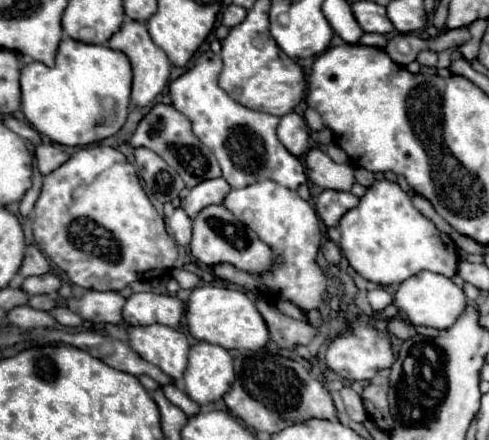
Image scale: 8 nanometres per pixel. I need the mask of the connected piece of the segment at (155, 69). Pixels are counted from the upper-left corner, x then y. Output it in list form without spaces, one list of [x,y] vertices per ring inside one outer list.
[[[125,20],[123,26],[119,28],[119,32],[115,32],[109,40],[109,46],[113,50],[121,50],[127,54],[131,66],[133,66],[133,92],[131,92],[131,102],[137,106],[147,106],[149,102],[153,102],[163,88],[169,82],[169,68],[171,62],[167,58],[167,54],[151,40],[147,26],[143,22],[135,22],[135,20]]]

